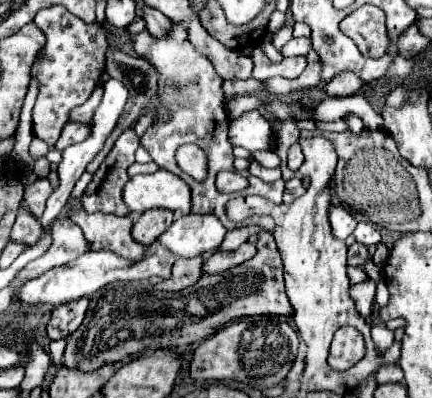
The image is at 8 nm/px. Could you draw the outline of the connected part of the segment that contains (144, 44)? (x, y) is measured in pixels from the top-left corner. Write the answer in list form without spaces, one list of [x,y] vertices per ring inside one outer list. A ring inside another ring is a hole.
[[[174,25],[174,35],[170,39],[160,39],[156,41],[148,31],[142,31],[134,35],[134,51],[154,63],[160,73],[158,81],[158,101],[156,101],[156,125],[148,127],[148,131],[142,135],[140,143],[142,147],[152,155],[154,163],[174,175],[180,175],[192,189],[192,213],[212,213],[216,215],[226,229],[238,227],[234,221],[230,221],[224,213],[224,205],[230,199],[230,195],[222,195],[216,185],[216,173],[230,169],[234,171],[234,155],[232,155],[232,145],[228,143],[228,117],[224,105],[224,93],[222,93],[222,79],[214,71],[214,65],[210,59],[202,57],[198,51],[194,51],[192,43],[186,39],[186,29],[180,25]],[[184,143],[196,143],[208,157],[210,169],[204,181],[192,181],[190,175],[178,173],[178,163],[174,159],[174,153],[180,145]]]

